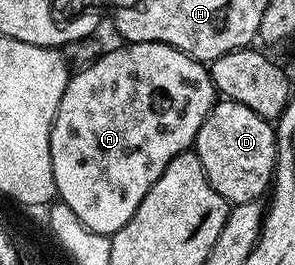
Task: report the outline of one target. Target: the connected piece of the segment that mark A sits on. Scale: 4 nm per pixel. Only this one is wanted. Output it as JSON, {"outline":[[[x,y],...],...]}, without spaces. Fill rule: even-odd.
{"outline":[[[128,42],[119,44],[116,50],[104,49],[103,55],[97,61],[76,69],[68,77],[67,87],[61,96],[61,104],[57,108],[57,116],[51,125],[51,163],[53,164],[53,180],[58,201],[73,208],[77,220],[81,220],[81,224],[85,224],[85,228],[108,236],[116,234],[121,228],[125,228],[125,224],[129,224],[129,220],[133,220],[133,212],[137,212],[137,204],[141,204],[141,200],[145,200],[145,192],[149,192],[149,188],[153,188],[153,184],[157,184],[161,172],[165,172],[165,168],[169,168],[169,160],[173,160],[173,156],[194,147],[197,132],[201,128],[205,116],[209,116],[216,101],[217,91],[211,79],[210,69],[204,63],[198,62],[196,58],[190,58],[188,54],[169,44]]]}

